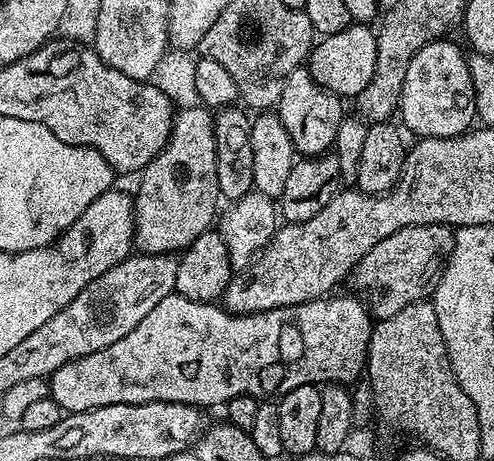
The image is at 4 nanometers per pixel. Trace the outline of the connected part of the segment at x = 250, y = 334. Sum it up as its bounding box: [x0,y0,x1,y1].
[49,294,373,413]

